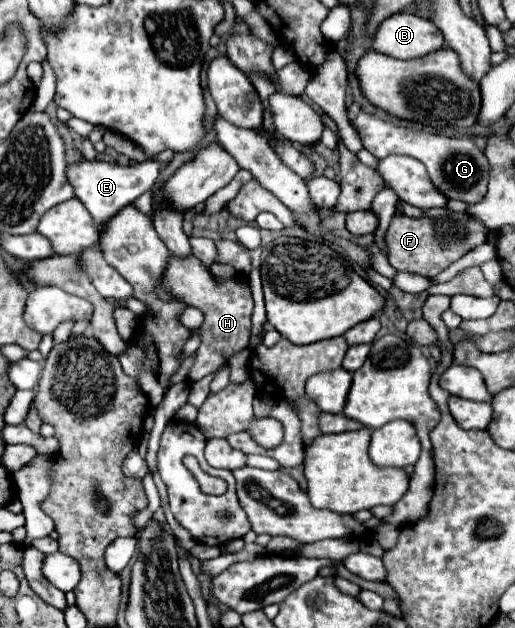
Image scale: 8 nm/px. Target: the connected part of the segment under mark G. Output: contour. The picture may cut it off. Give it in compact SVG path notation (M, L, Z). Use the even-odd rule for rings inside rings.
M360 110L358 116L350 124L358 132L362 146L368 152L372 154L412 154L416 160L420 160L426 166L434 186L448 200L462 200L466 204L476 204L486 196L490 164L486 160L486 154L476 146L472 138L450 138L450 136L440 136L440 134L396 126L394 122L380 120L378 116L368 114L366 110Z

